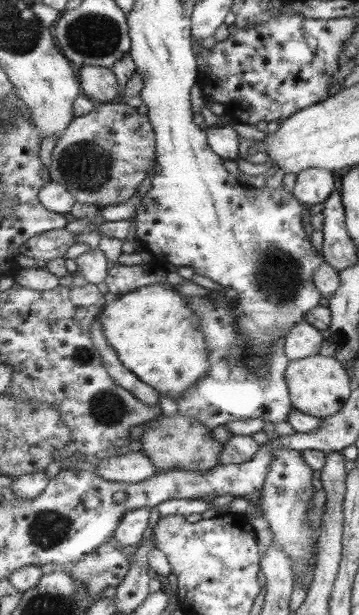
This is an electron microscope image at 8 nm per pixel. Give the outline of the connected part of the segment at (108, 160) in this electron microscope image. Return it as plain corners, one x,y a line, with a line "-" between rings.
96,103
91,113
77,118
60,137
51,161
52,181
63,185
77,202
91,204
101,209
129,201
139,185
145,181
149,167
156,167
158,137
148,114
141,114
136,107
121,103

